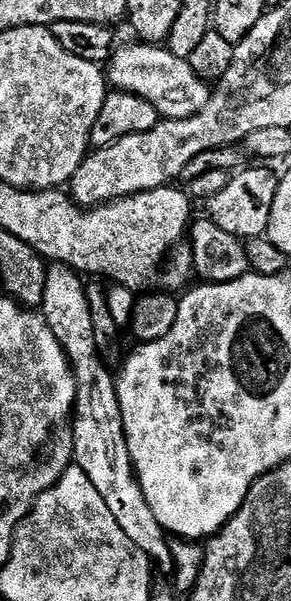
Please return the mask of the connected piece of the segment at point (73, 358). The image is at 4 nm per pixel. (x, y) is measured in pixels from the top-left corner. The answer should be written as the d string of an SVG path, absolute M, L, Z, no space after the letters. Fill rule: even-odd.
M52 263L47 270L46 289L42 289L38 310L46 325L50 325L50 333L58 337L58 345L62 345L76 378L76 406L71 422L75 466L80 467L86 477L90 477L90 485L98 489L102 501L106 501L110 513L114 513L114 521L122 525L122 533L126 533L126 537L130 537L138 549L146 552L157 568L168 567L174 563L170 539L158 517L154 517L150 505L146 505L146 497L136 480L130 449L124 436L116 379L113 372L112 375L108 372L111 371L109 364L99 355L95 344L85 280L81 272L72 270L65 263Z

